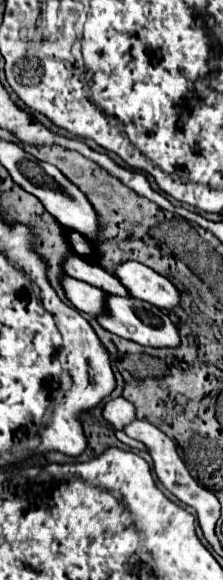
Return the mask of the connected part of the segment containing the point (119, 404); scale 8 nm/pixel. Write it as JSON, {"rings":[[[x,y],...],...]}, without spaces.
{"rings":[[[117,397],[117,399],[111,399],[105,403],[103,417],[115,429],[123,429],[131,419],[135,419],[135,407],[125,397]]]}

